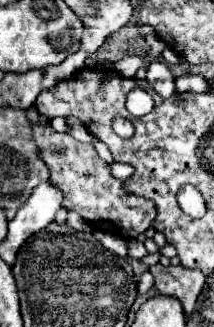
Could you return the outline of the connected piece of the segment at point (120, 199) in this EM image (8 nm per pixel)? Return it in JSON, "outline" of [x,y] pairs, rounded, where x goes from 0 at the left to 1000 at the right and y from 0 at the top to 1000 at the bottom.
{"outline":[[[136,330],[126,343],[136,343],[136,367],[154,379],[154,428],[182,446],[192,483],[238,514],[248,563],[266,563],[266,575],[285,575],[285,587],[304,593],[294,630],[313,642],[360,648],[388,673],[407,673],[444,697],[472,697],[472,703],[565,722],[584,734],[631,728],[640,716],[678,709],[706,691],[706,679],[724,667],[715,618],[687,606],[659,606],[659,599],[584,593],[575,569],[565,569],[575,557],[519,538],[500,502],[463,483],[435,440],[397,440],[397,434],[332,422],[322,410],[257,404],[238,385],[220,385],[220,391],[182,385],[182,373],[173,373],[182,343],[164,330]]]}

